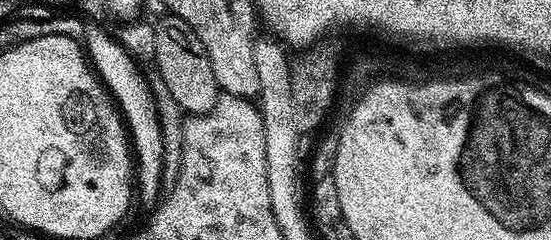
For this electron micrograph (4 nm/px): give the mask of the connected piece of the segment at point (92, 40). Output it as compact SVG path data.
M87 23L83 27L82 42L85 54L102 84L115 100L129 132L133 144L133 159L137 164L137 203L151 209L160 202L163 181L163 142L161 141L161 125L155 112L155 102L147 84L144 72L138 71L136 60L122 47L118 38L111 35L103 27L95 23Z

